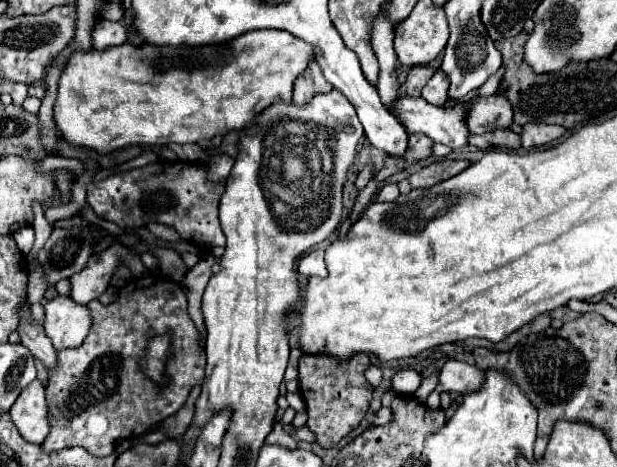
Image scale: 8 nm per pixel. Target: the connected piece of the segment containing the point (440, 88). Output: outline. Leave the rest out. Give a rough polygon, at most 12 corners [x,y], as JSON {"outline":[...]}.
{"outline":[[437,69],[421,97],[433,105],[449,99],[449,77]]}

